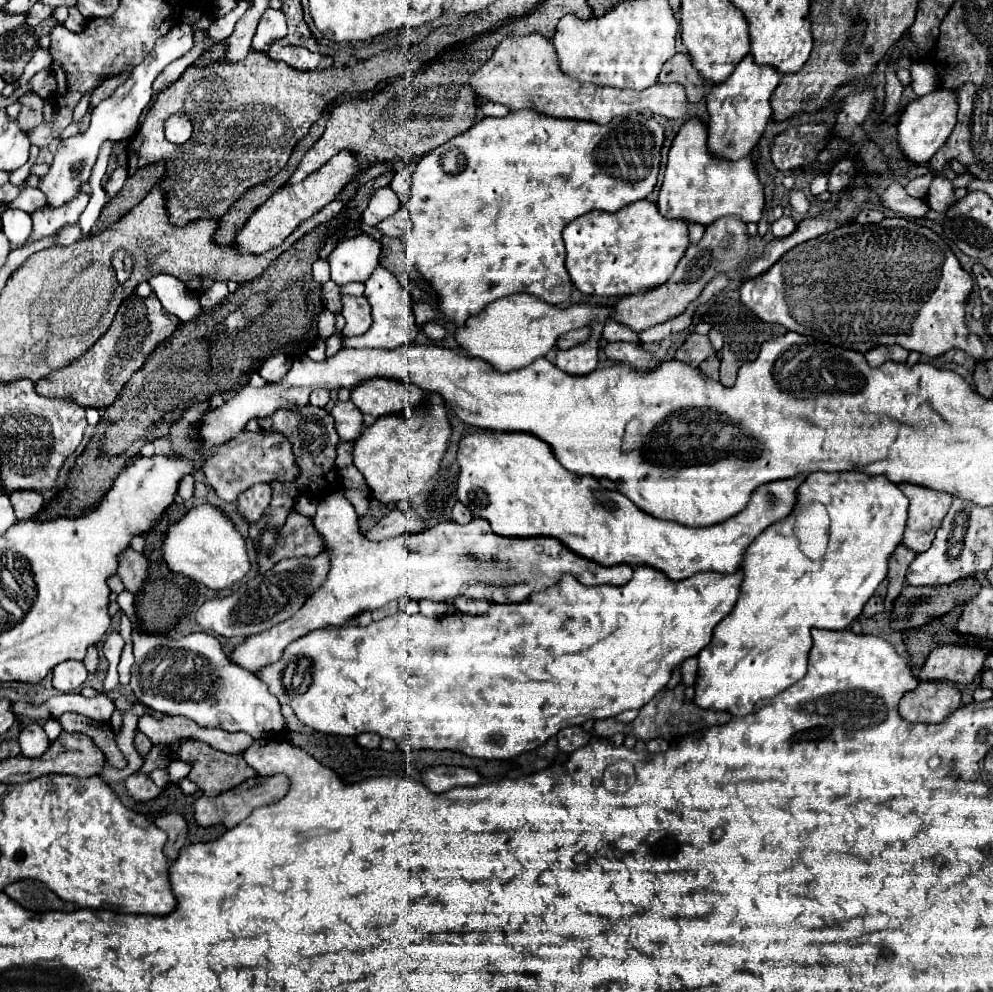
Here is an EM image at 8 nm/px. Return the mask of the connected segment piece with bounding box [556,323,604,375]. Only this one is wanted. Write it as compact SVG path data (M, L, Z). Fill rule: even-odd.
M591 323L591 335L582 345L574 345L570 349L558 351L556 367L570 375L586 375L596 369L596 355L598 355L598 343L602 337L604 324Z

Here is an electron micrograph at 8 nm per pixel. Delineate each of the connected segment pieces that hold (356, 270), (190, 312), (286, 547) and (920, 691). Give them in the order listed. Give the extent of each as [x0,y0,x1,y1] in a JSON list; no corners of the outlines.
[[330,235,380,285],[148,275,200,323],[256,511,322,573],[900,683,960,723]]

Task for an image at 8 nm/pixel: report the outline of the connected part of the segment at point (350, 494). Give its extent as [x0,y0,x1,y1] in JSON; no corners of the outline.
[344,489,370,515]

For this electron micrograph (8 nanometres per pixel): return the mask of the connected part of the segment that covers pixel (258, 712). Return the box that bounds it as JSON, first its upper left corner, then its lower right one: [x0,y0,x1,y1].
[118,591,286,739]

